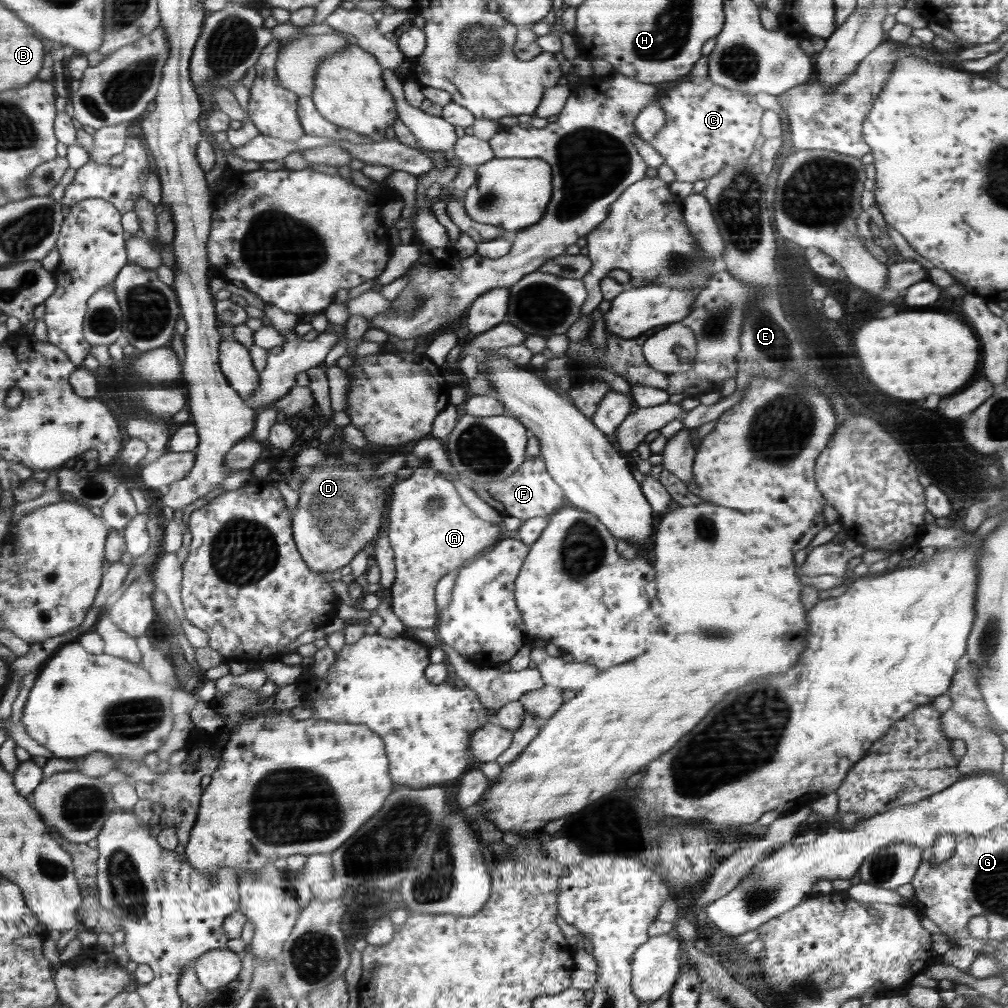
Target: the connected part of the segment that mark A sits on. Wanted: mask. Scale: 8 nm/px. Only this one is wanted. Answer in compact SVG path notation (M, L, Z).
M418 467L409 478L395 483L392 493L386 531L395 561L396 580L389 589L391 609L409 634L418 628L436 627L434 590L438 580L478 558L484 548L494 547L500 532L498 523L480 519L462 501L452 481L433 468Z

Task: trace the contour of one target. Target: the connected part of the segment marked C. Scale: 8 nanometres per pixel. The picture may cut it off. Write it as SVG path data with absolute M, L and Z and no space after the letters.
M708 77L693 82L682 82L666 94L662 94L662 98L656 102L662 105L666 113L665 126L656 134L651 144L654 150L664 157L664 164L672 168L676 180L680 182L708 180L725 166L734 166L747 160L750 156L750 148L754 150L756 140L760 136L762 108L756 102L752 102L752 96L746 96L740 91L732 91L717 83L713 84Z

